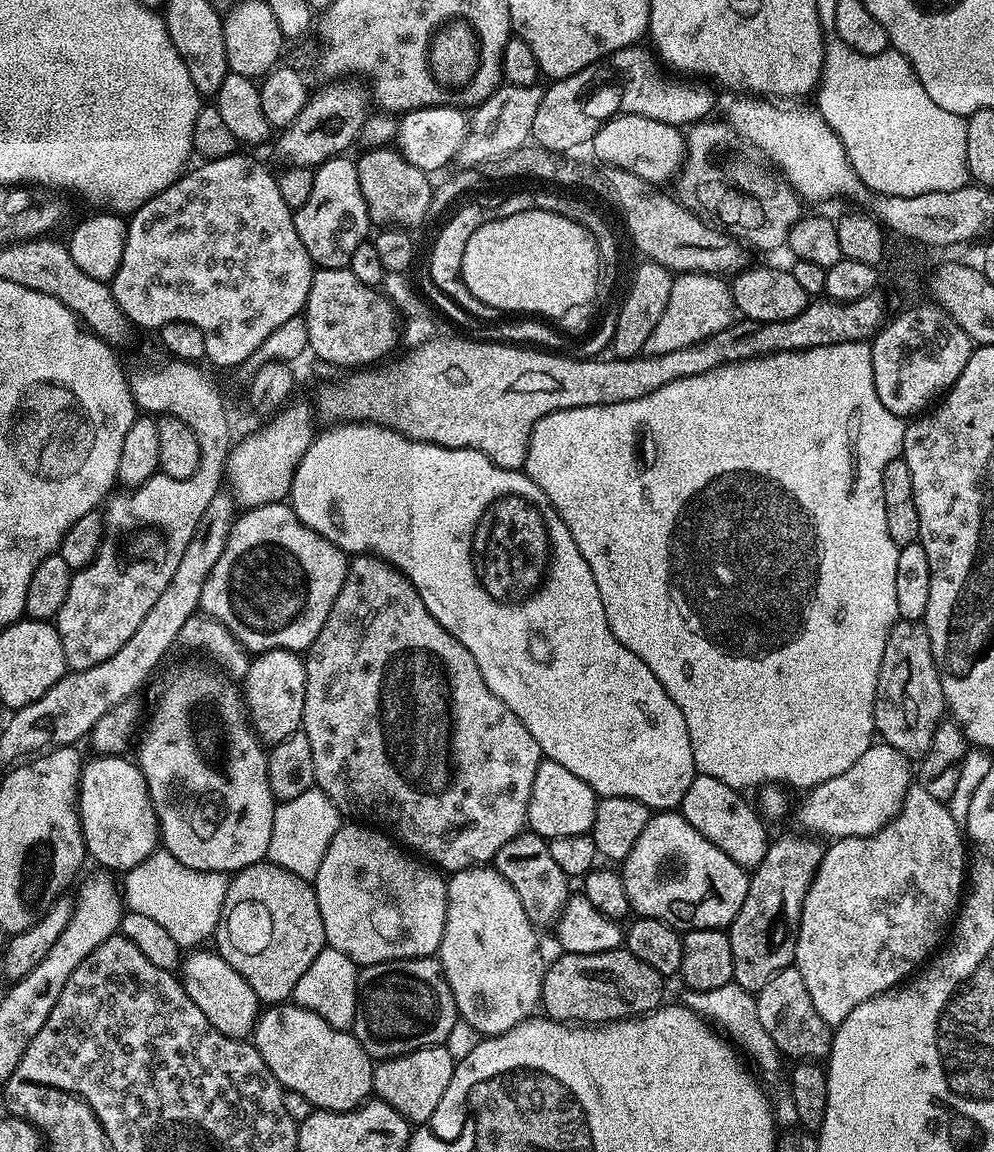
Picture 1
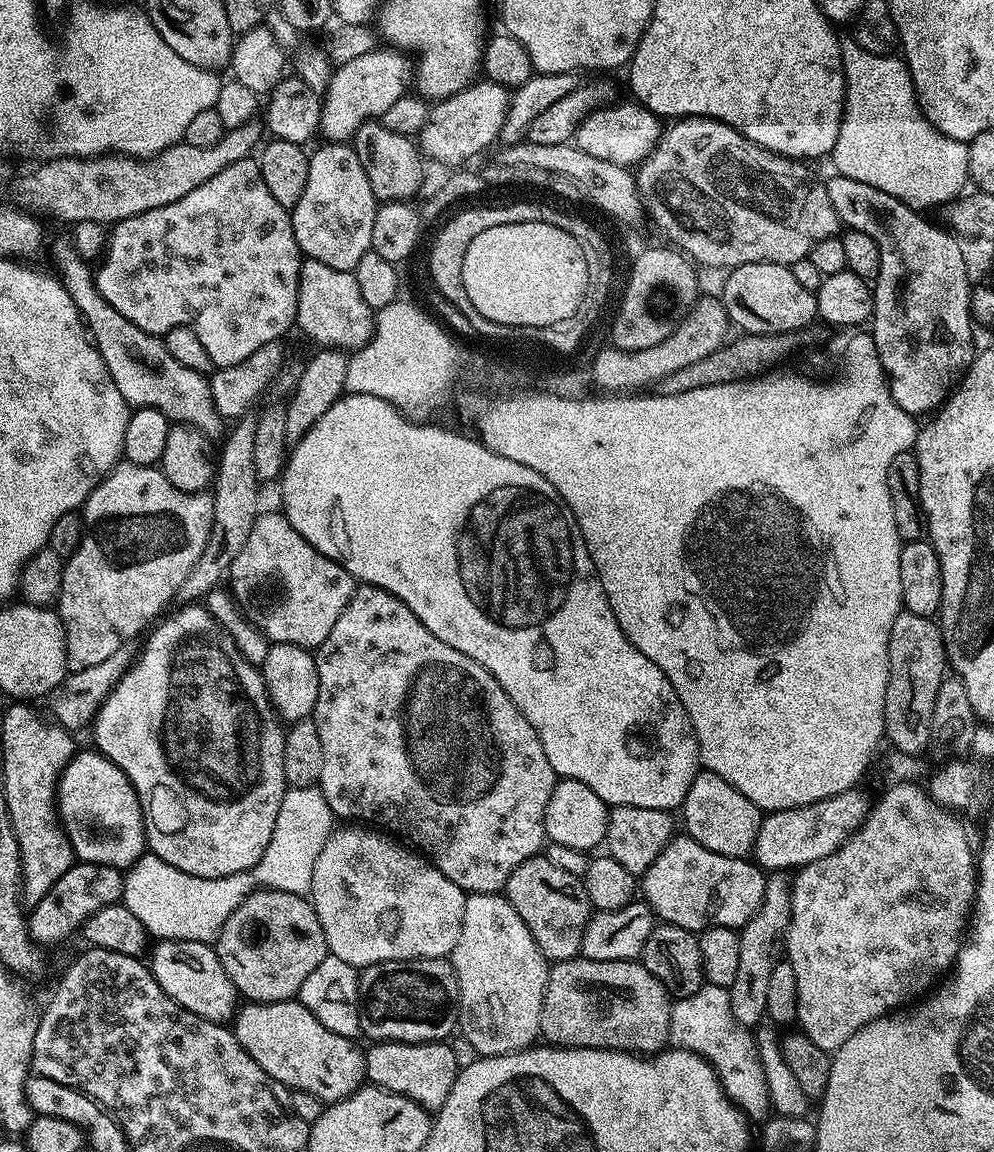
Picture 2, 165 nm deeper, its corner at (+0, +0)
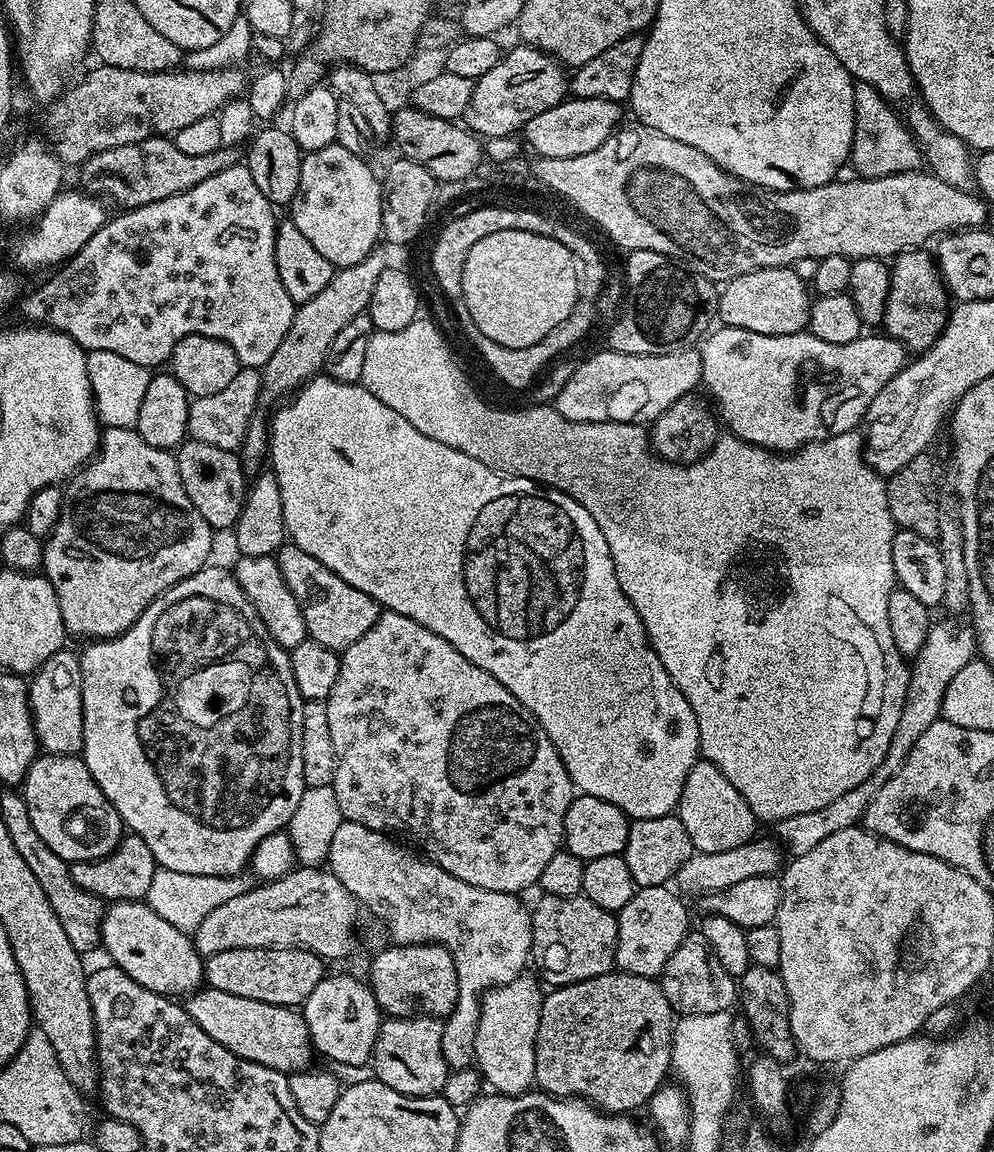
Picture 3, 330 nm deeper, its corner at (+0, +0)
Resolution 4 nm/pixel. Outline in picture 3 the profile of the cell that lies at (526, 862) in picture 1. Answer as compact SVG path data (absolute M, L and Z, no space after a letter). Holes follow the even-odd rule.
M583 896L539 897L532 914L532 955L534 964L540 967L539 979L548 986L573 984L586 978L598 978L598 974L613 971L616 962L618 926L613 913L594 906Z

